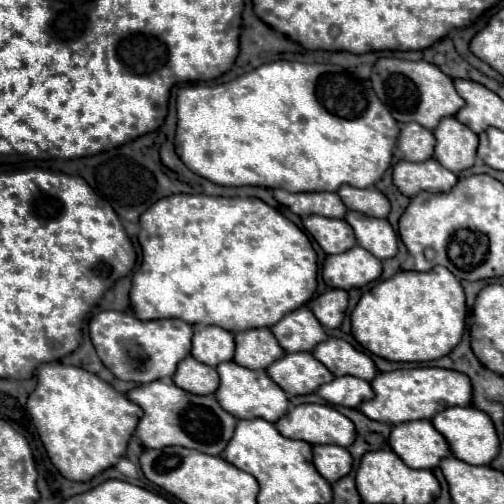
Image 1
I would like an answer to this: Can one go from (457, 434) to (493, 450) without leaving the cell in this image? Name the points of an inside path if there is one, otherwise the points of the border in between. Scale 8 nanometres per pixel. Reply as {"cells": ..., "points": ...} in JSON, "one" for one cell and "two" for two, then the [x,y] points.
{"cells":"one","points":[[460,434],[464,447]]}

